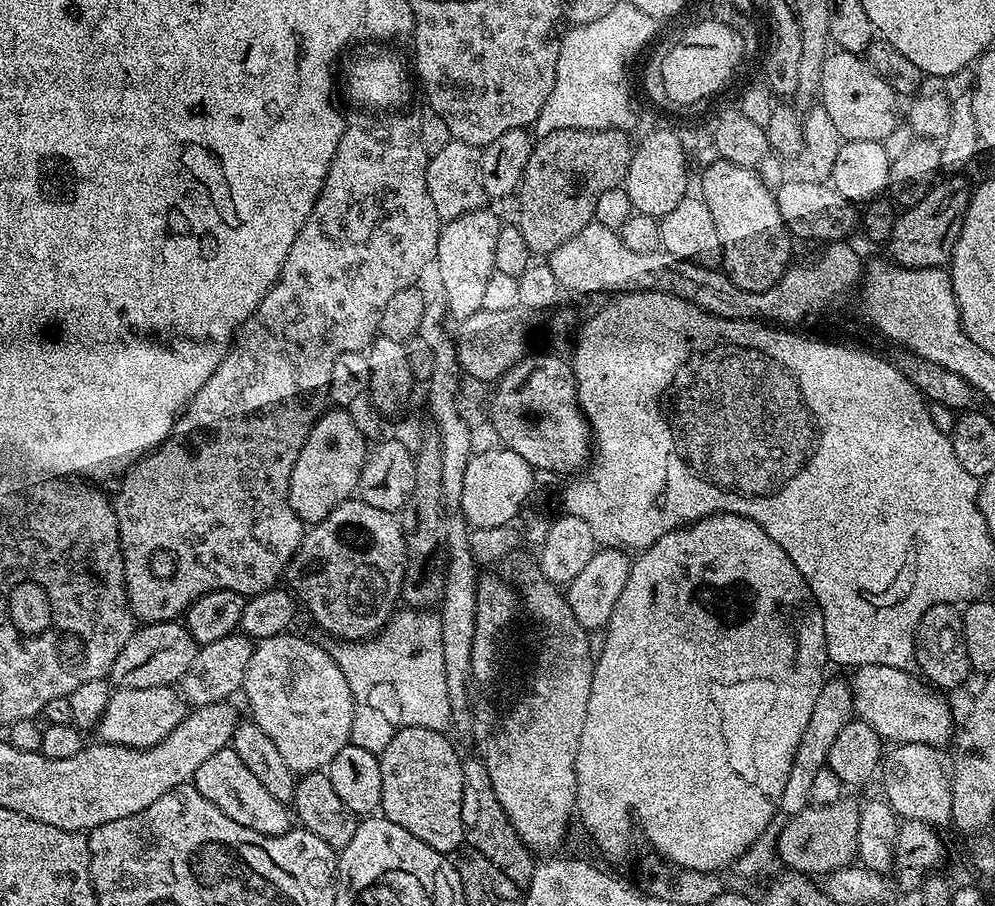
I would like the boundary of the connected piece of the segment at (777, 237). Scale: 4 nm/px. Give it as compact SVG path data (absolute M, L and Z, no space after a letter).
M719 158L713 161L713 164L705 166L704 173L700 176L698 195L706 202L706 210L710 210L710 214L714 217L714 226L718 229L718 242L722 246L723 271L728 273L734 283L742 286L742 290L761 292L774 286L789 268L788 255L792 252L793 237L779 213L775 191L764 185L763 178L759 176L761 173L757 169L734 166Z

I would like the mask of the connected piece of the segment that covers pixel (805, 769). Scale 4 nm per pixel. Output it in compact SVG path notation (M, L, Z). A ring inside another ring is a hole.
M825 679L818 699L814 701L814 711L810 714L810 722L802 734L802 742L798 742L798 750L794 754L794 762L790 766L790 778L786 778L786 786L782 789L780 811L788 817L798 814L803 808L812 804L810 798L810 785L818 770L822 770L828 762L830 746L834 746L834 738L838 738L838 730L846 726L853 719L852 690L847 679Z

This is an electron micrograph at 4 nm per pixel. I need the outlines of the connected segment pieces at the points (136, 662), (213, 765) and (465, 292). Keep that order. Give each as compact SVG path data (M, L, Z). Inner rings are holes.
M159 620L157 624L144 624L137 627L132 637L122 646L118 658L114 658L112 668L107 674L107 679L116 688L145 688L146 686L172 686L175 685L190 670L190 662L196 657L197 643L189 634L187 627L176 620Z
M231 746L218 750L218 754L210 754L202 766L198 766L194 777L197 790L226 818L234 818L234 822L247 826L250 830L258 830L258 834L267 836L277 836L292 831L294 827L294 816L290 811L289 805L283 800L274 798L274 794L269 794L262 782L254 778L254 773L246 767L246 762L238 758L238 754Z
M483 207L470 214L462 214L462 218L447 221L440 230L434 268L440 271L440 288L444 291L442 299L446 311L456 322L470 318L470 314L480 311L490 274L496 271L494 242L502 227L502 220L488 211L487 207Z

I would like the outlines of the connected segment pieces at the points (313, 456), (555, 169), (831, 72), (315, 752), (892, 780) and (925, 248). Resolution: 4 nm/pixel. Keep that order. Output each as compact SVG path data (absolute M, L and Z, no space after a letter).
M336 406L325 411L310 430L302 450L298 454L298 462L294 462L294 470L290 474L290 490L288 501L303 520L311 526L324 520L342 502L353 499L359 486L365 460L368 459L369 445L364 445L364 432L356 425L351 411Z
M603 128L602 130L554 130L554 134L539 137L533 143L530 162L526 162L526 170L520 179L518 197L520 196L520 220L518 227L522 230L522 238L526 238L526 246L533 257L547 258L562 242L570 242L578 230L593 223L596 218L596 207L599 196L606 190L614 190L623 185L626 174L630 170L630 158L634 147L623 131Z
M829 51L822 66L822 82L818 97L819 107L830 114L838 134L845 140L883 140L898 123L898 97L885 80L878 78L863 55L854 52Z
M290 635L266 637L253 647L242 696L248 699L250 719L266 730L292 772L319 772L350 743L356 703L331 651L304 636Z
M922 743L893 745L890 750L881 759L880 779L883 797L897 817L925 821L933 826L947 825L952 818L952 790L945 763L943 766L938 756L939 751Z
M952 174L941 179L912 208L903 209L897 215L892 239L886 248L892 251L891 259L902 268L944 268L951 261L952 251L962 230L964 215L972 197L970 184L960 174Z

